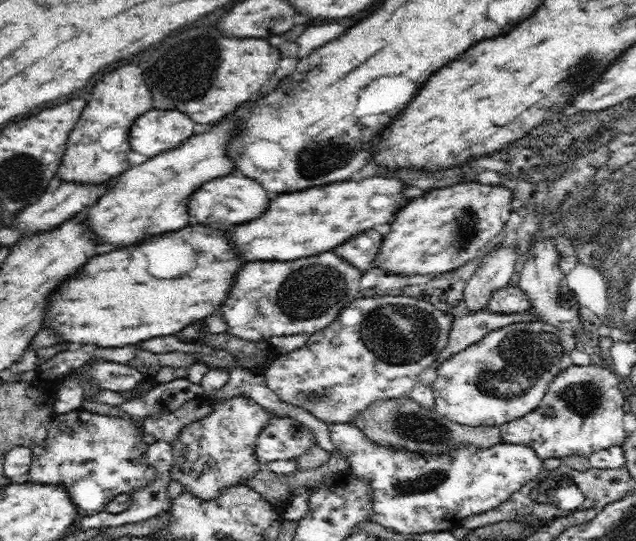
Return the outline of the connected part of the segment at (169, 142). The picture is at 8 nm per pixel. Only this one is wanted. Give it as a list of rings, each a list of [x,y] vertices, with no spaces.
[[[148,110],[136,120],[136,124],[132,124],[130,144],[132,150],[140,154],[156,156],[182,144],[186,138],[192,136],[192,132],[194,122],[182,112]]]

